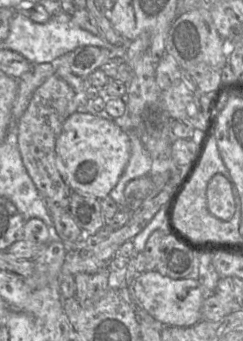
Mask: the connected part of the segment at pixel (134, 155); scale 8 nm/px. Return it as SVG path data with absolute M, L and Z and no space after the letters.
M127 112L119 118L114 118L114 122L127 133L130 140L129 160L119 181L109 193L109 196L120 208L125 207L124 189L127 183L135 178L148 175L151 171L153 159L130 126Z

